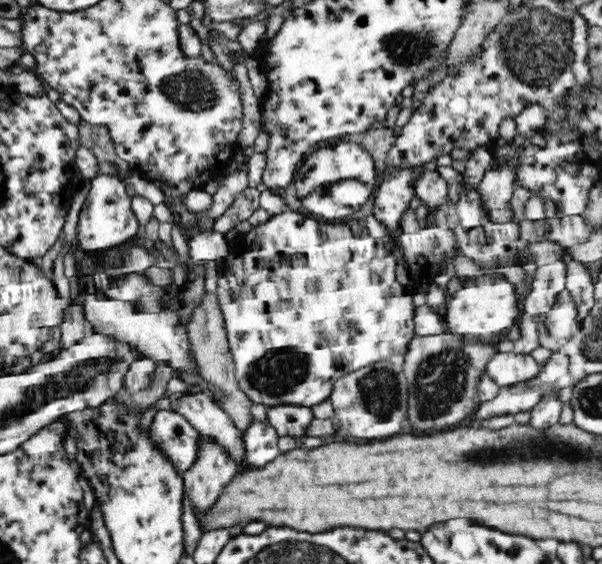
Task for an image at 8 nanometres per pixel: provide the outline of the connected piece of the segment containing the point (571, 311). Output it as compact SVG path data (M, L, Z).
M563 288L555 297L552 309L547 313L546 323L550 332L567 340L578 326L579 309L571 291Z

